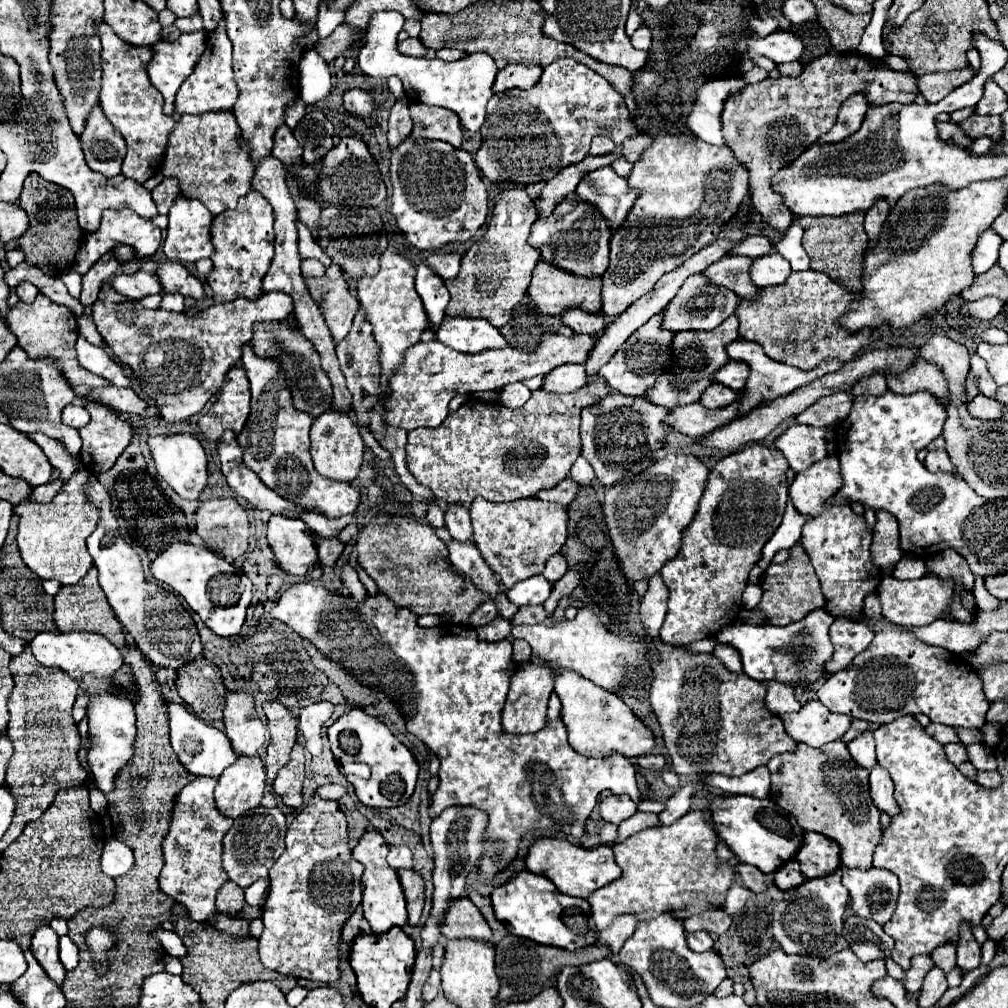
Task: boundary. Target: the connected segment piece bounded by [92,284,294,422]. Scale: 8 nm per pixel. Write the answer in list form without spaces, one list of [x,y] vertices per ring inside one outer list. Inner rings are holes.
[[[104,284],[100,288],[98,300],[92,306],[92,318],[96,322],[98,332],[102,334],[104,342],[112,348],[116,358],[130,366],[138,380],[142,382],[142,392],[154,400],[160,416],[166,422],[188,420],[190,416],[198,414],[204,404],[222,388],[226,372],[240,360],[240,348],[252,340],[254,324],[256,322],[282,322],[294,312],[292,298],[284,292],[266,292],[260,300],[244,300],[238,298],[234,302],[212,304],[204,312],[194,316],[186,312],[168,312],[168,310],[146,310],[140,302],[130,300],[118,294],[112,284]]]

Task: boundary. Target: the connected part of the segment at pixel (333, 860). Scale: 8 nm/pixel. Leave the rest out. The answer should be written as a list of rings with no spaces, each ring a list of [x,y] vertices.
[[[312,794],[308,806],[296,816],[286,834],[286,850],[270,868],[270,888],[262,906],[264,932],[260,934],[260,960],[266,968],[296,978],[334,984],[340,978],[340,932],[362,900],[362,864],[352,858],[348,846],[348,824],[338,802],[322,800]]]

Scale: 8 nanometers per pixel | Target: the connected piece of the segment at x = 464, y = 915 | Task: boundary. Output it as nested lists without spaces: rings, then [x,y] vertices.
[[[458,898],[450,904],[440,930],[442,930],[442,936],[448,940],[470,938],[470,940],[494,944],[494,936],[488,922],[468,898]]]

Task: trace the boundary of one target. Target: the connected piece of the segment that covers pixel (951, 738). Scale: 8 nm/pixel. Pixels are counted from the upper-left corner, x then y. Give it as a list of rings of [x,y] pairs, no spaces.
[[[930,724],[926,728],[926,734],[932,736],[934,740],[938,740],[940,744],[948,744],[948,742],[958,742],[958,734],[956,734],[956,728],[952,726],[946,726],[946,724]]]

